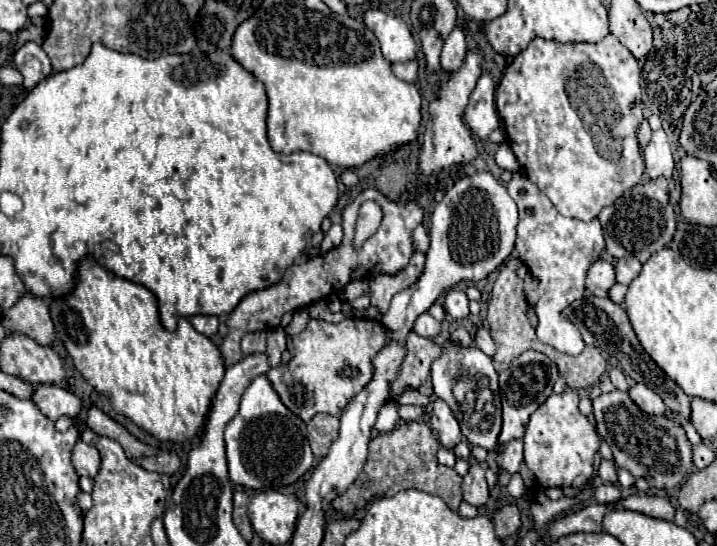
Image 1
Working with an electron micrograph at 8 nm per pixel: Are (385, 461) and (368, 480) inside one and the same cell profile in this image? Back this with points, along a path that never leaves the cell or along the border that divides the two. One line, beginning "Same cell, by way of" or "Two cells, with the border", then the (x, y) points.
Same cell, by way of (378, 472)

